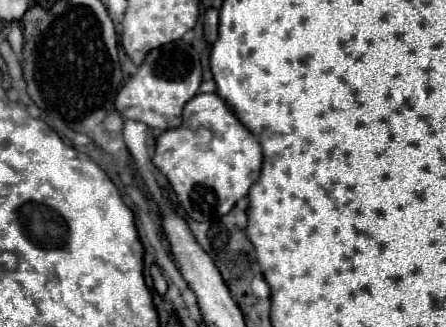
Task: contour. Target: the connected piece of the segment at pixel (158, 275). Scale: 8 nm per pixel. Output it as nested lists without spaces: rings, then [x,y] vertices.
[[[156,264],[152,266],[150,274],[152,274],[152,278],[154,278],[154,288],[156,288],[156,292],[158,292],[158,294],[166,294],[166,292],[168,292],[168,282],[164,280],[164,276],[162,276],[162,272],[160,272],[160,268],[158,268]]]

